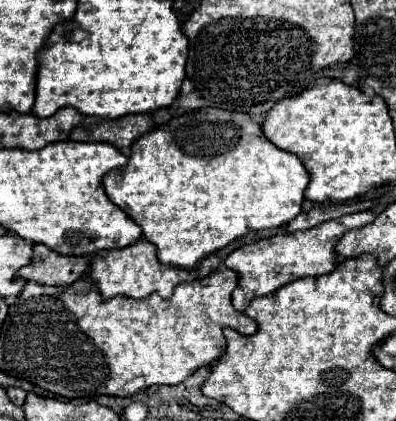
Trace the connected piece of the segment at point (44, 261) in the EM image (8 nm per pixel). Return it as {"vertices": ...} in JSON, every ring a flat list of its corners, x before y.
{"vertices":[[35,243,33,245,33,259,29,265,19,269,23,281,35,281,39,285,53,285,53,287,67,287,69,283,77,281,89,267,89,257,73,257,73,255,59,255,57,251]]}

